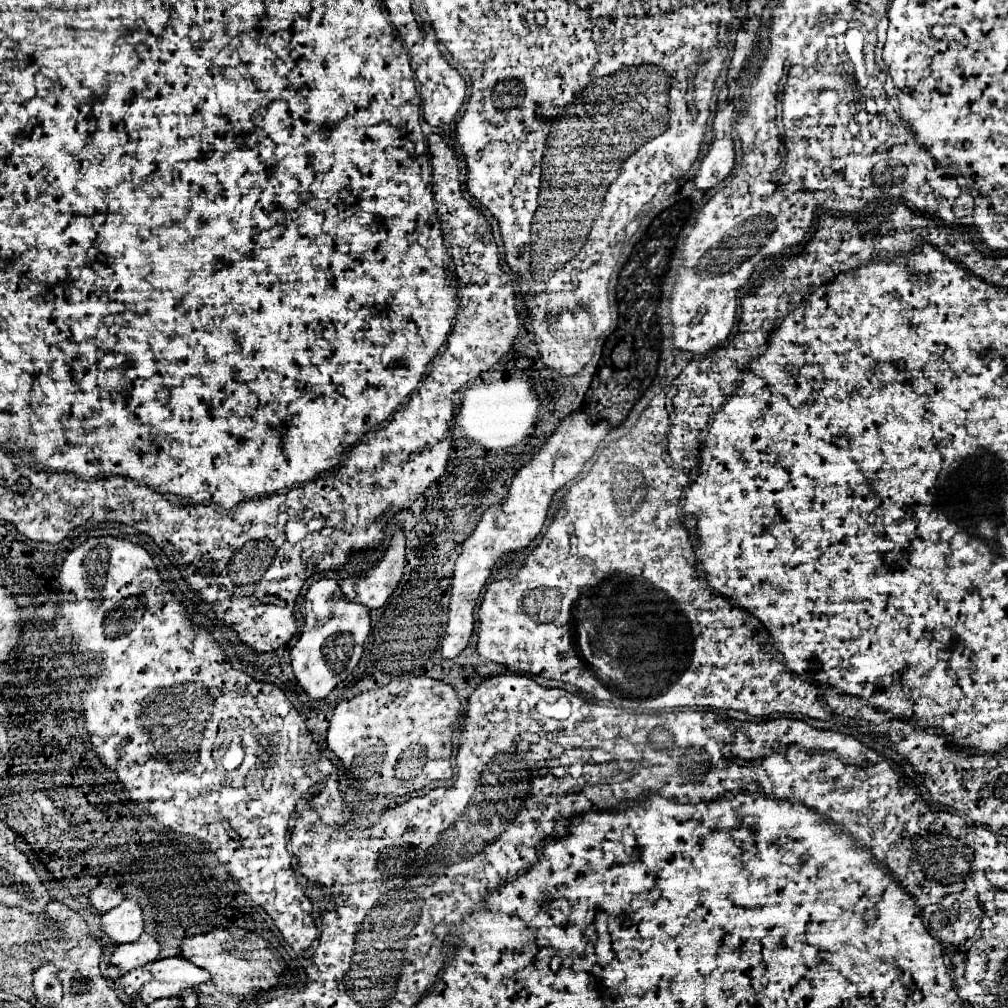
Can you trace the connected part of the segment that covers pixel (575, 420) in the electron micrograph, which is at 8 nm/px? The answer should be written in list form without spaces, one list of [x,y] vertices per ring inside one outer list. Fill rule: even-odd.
[[[584,411],[572,413],[560,423],[556,433],[546,439],[544,447],[532,457],[532,461],[522,465],[522,469],[514,475],[506,499],[484,511],[484,515],[476,523],[476,529],[462,543],[462,553],[458,555],[456,561],[456,569],[452,577],[448,625],[442,639],[444,659],[454,659],[460,655],[462,649],[468,647],[468,641],[474,633],[474,617],[472,617],[474,605],[488,577],[492,575],[494,569],[508,565],[510,557],[516,551],[526,549],[532,543],[532,539],[540,533],[546,521],[554,493],[582,473],[584,463],[592,459],[592,455],[604,441],[606,433],[608,433],[608,423],[590,425],[590,419],[588,415],[584,415]]]

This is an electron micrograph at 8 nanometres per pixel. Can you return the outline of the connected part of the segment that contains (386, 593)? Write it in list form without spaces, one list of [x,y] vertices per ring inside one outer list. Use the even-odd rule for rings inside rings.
[[[402,529],[394,531],[394,539],[390,547],[384,551],[384,557],[368,569],[366,575],[360,575],[356,579],[344,579],[340,581],[342,595],[348,601],[360,603],[368,609],[382,607],[388,597],[396,591],[402,569],[404,569],[404,533]]]

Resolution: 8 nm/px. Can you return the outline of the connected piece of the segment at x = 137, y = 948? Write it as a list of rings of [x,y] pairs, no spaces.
[[[142,933],[140,939],[118,945],[110,955],[110,963],[122,971],[130,971],[130,969],[154,963],[158,957],[158,951],[160,947],[156,939],[152,939],[148,933]]]

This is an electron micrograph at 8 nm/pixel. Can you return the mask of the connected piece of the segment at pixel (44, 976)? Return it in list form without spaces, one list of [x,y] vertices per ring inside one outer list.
[[[46,963],[34,973],[34,993],[36,993],[36,999],[42,1005],[50,1005],[50,1003],[60,1001],[62,987],[60,987],[60,981],[58,981],[56,967]]]

